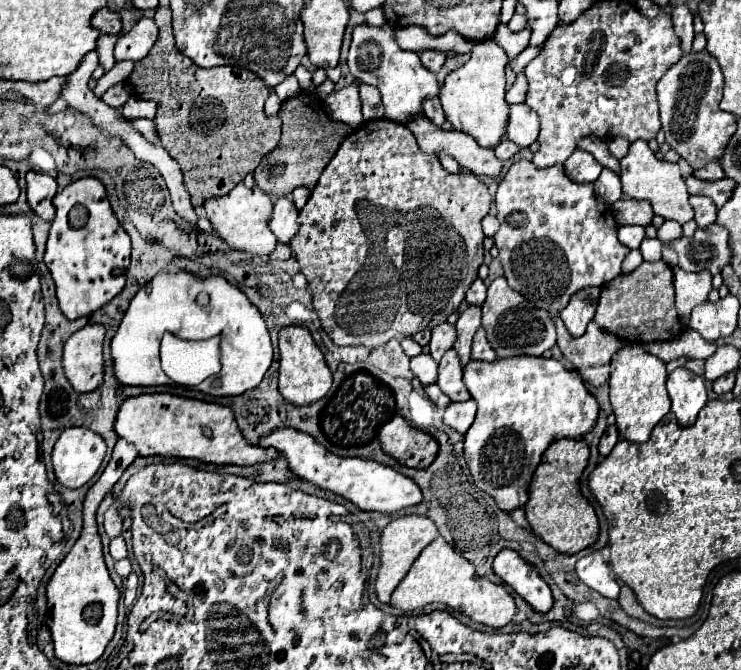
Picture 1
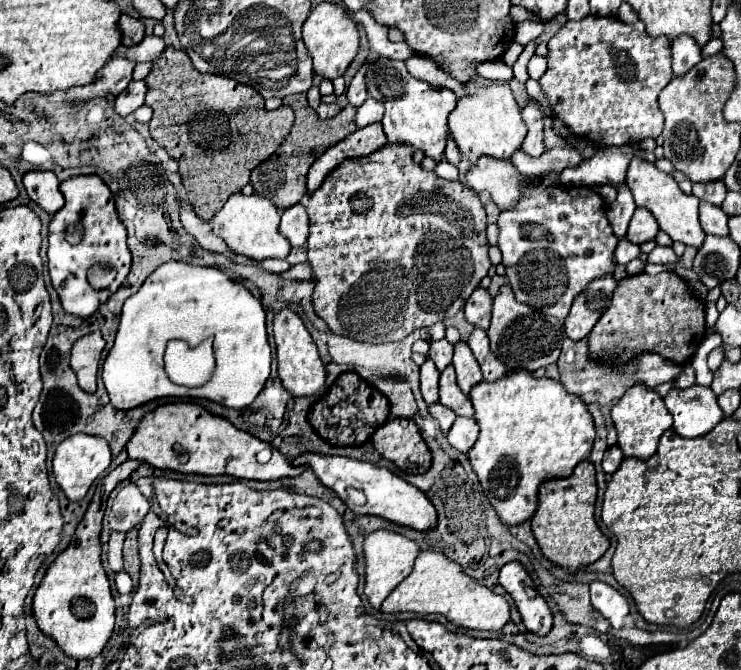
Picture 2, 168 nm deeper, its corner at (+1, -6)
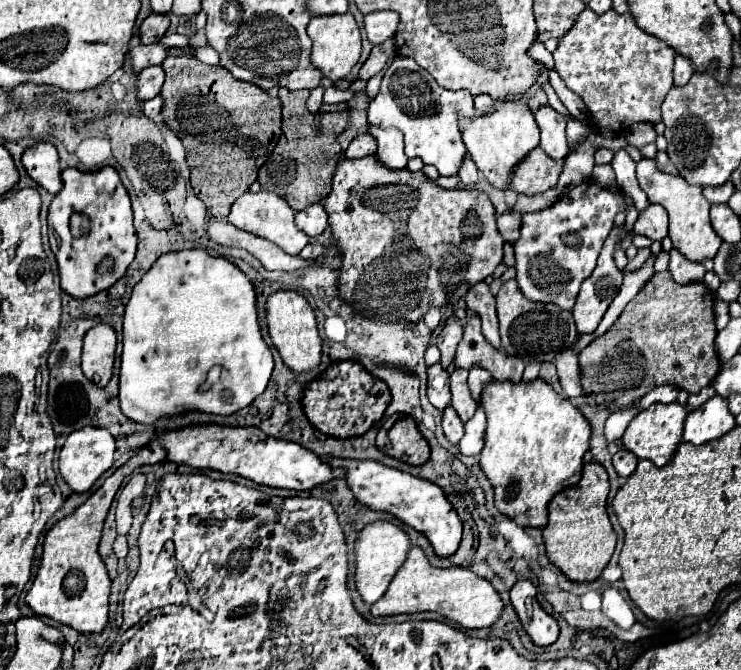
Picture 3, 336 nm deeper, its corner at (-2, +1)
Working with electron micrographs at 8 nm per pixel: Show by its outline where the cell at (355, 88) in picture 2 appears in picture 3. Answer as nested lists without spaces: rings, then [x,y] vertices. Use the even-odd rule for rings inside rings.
[[[394,39],[384,41],[382,45],[374,45],[370,57],[360,67],[360,79],[362,81],[368,81],[370,77],[374,77],[378,71],[384,69],[384,65],[388,63],[390,57],[394,57]]]

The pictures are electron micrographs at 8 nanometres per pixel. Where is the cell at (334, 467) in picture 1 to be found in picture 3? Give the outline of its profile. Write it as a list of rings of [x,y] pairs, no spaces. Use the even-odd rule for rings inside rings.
[[[330,459],[330,463],[338,465],[346,471],[346,483],[362,505],[366,505],[374,511],[388,511],[402,523],[424,533],[430,539],[434,551],[442,557],[446,557],[458,549],[460,537],[462,537],[462,521],[458,519],[456,511],[446,501],[446,497],[438,485],[434,485],[432,481],[422,481],[420,477],[414,477],[410,473],[402,473],[398,469],[386,467],[372,459],[366,459],[366,461]]]

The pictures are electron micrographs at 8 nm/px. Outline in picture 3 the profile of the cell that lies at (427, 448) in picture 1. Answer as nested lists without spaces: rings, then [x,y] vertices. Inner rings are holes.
[[[394,413],[382,423],[376,445],[386,455],[408,465],[424,465],[430,459],[428,441],[418,431],[416,421],[404,413]]]

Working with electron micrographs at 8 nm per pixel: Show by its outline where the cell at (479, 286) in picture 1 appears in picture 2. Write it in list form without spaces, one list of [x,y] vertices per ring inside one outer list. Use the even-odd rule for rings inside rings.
[[[477,288],[469,300],[465,302],[465,320],[473,326],[479,326],[483,330],[489,328],[489,320],[491,320],[491,304],[493,304],[493,298],[489,296],[489,292],[485,288]]]

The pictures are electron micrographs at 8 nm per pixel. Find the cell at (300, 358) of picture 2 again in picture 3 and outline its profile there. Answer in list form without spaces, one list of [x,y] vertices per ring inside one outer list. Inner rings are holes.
[[[296,291],[272,293],[266,303],[266,319],[268,319],[268,335],[288,369],[292,369],[294,373],[318,369],[322,359],[322,339],[318,335],[314,311],[300,293]]]

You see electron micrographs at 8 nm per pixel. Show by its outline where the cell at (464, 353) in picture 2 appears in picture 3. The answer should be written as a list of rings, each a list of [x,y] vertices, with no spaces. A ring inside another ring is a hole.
[[[474,367],[474,369],[470,369],[468,371],[470,375],[468,375],[468,387],[470,387],[470,393],[472,393],[472,397],[476,399],[476,401],[480,401],[480,393],[482,393],[482,389],[484,389],[484,385],[488,383],[488,381],[492,381],[492,375],[490,373],[486,373],[482,367]]]

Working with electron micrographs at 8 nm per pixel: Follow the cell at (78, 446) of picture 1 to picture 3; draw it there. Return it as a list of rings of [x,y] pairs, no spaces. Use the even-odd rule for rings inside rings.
[[[82,427],[82,429],[76,429],[74,433],[68,435],[64,447],[60,449],[60,461],[58,461],[58,467],[60,467],[60,475],[64,477],[64,481],[70,485],[72,491],[76,493],[84,493],[88,491],[96,479],[112,467],[114,463],[114,437],[106,431],[106,429],[100,429],[100,427]]]

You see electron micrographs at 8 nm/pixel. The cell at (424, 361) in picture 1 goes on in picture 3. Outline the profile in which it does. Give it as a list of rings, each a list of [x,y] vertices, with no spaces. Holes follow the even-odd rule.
[[[434,363],[428,367],[428,399],[430,403],[442,411],[446,405],[450,405],[450,387],[448,387],[448,371],[440,367],[440,363]]]

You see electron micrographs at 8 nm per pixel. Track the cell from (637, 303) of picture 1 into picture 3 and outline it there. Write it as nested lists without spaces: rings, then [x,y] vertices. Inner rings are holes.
[[[662,271],[662,273],[654,273],[650,277],[650,281],[640,289],[640,293],[624,307],[624,311],[620,313],[620,317],[616,319],[616,323],[602,335],[602,337],[596,337],[588,347],[584,347],[580,351],[580,369],[582,369],[582,387],[586,391],[586,397],[590,397],[594,403],[598,405],[606,405],[606,407],[612,407],[612,405],[618,405],[618,407],[624,407],[628,403],[632,403],[634,399],[638,397],[644,397],[652,387],[656,385],[676,385],[680,389],[686,389],[690,393],[698,393],[702,387],[710,385],[714,375],[718,373],[718,367],[720,367],[720,361],[718,361],[718,355],[716,355],[716,349],[714,349],[714,337],[716,337],[716,325],[714,325],[714,295],[710,293],[710,289],[704,285],[704,283],[686,283],[686,285],[680,285],[672,279],[670,271]]]

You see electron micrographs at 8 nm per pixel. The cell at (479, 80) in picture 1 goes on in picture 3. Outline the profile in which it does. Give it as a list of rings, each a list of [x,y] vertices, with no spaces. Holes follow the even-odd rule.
[[[520,99],[494,103],[494,111],[486,115],[458,117],[458,125],[462,129],[462,139],[468,155],[476,163],[478,171],[498,189],[508,187],[510,169],[514,169],[514,165],[518,165],[534,147],[538,147],[540,141],[534,115]]]

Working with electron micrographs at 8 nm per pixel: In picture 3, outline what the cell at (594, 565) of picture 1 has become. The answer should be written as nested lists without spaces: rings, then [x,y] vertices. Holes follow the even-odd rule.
[[[606,587],[602,591],[602,613],[606,617],[610,617],[622,629],[630,629],[634,625],[634,621],[636,621],[632,609],[626,603],[626,599],[614,587]]]

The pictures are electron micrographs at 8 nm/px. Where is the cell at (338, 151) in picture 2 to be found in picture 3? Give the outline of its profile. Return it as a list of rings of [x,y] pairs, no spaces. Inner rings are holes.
[[[362,133],[362,135],[358,135],[358,137],[354,137],[354,139],[350,141],[350,145],[348,145],[348,149],[344,151],[344,155],[358,159],[358,157],[374,155],[374,153],[376,153],[376,147],[378,147],[376,139],[374,139],[370,133]]]

